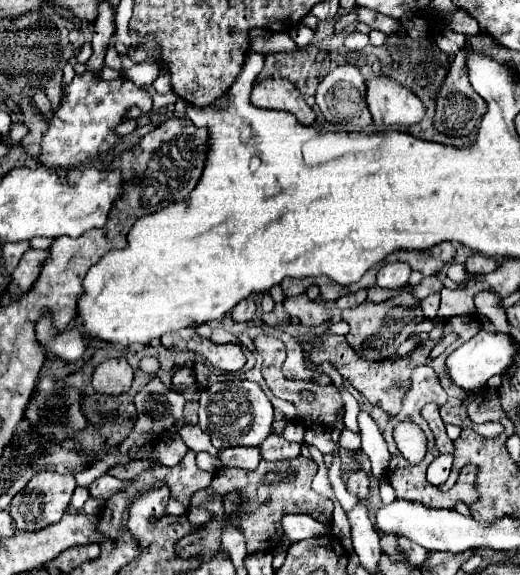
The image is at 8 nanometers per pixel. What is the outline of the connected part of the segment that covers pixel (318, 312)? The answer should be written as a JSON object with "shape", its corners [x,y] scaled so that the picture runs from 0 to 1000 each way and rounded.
{"shape":[[[573,513],[573,517],[554,517],[546,523],[546,534],[554,541],[558,551],[573,551],[581,565],[588,569],[608,569],[619,562],[631,562],[638,555],[635,541],[608,523],[596,523],[588,513]]]}

